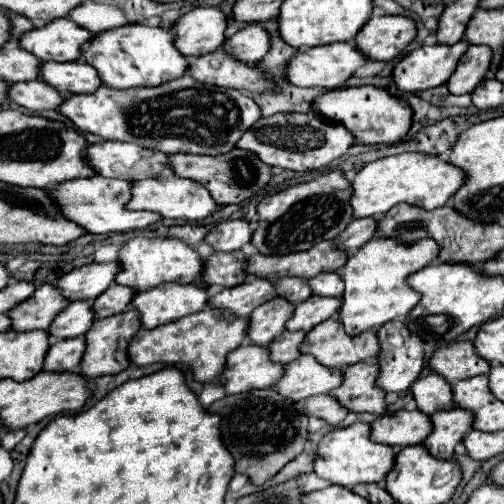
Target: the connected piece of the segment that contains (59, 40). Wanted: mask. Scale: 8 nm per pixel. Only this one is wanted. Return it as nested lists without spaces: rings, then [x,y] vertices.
[[[53,20],[47,22],[41,28],[35,28],[21,36],[21,46],[39,60],[49,62],[69,62],[79,60],[83,54],[83,44],[91,42],[93,34],[81,26],[77,26],[73,20]]]

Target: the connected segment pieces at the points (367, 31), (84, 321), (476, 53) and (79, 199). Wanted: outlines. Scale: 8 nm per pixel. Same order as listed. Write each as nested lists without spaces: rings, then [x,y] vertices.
[[[373,16],[355,38],[371,60],[389,62],[399,56],[415,38],[417,26],[409,16]]]
[[[75,302],[69,304],[63,312],[55,316],[49,326],[49,336],[55,338],[75,338],[85,336],[93,324],[93,312],[89,302]]]
[[[471,46],[463,60],[459,62],[459,68],[447,82],[447,88],[451,94],[471,94],[485,78],[489,66],[491,66],[491,48],[487,46]]]
[[[91,176],[91,178],[79,178],[69,180],[67,184],[57,184],[51,188],[51,198],[59,202],[61,212],[83,226],[91,234],[111,234],[111,232],[129,232],[129,230],[141,230],[151,226],[153,222],[161,220],[161,214],[149,212],[149,210],[127,210],[127,202],[131,200],[131,186],[129,180],[113,180],[103,176]]]

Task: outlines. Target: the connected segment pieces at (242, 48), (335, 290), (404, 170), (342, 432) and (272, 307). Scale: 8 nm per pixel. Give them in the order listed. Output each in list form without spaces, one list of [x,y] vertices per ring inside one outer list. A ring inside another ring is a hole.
[[[249,24],[223,44],[225,52],[231,52],[231,56],[247,62],[247,64],[257,64],[263,60],[263,56],[271,48],[271,38],[265,28],[259,24]]]
[[[323,272],[315,278],[311,278],[309,288],[315,296],[335,296],[339,298],[339,292],[343,292],[343,280],[339,280],[337,272]]]
[[[405,152],[397,156],[387,156],[363,166],[353,180],[353,196],[351,208],[353,218],[369,218],[379,216],[391,210],[397,204],[413,204],[425,210],[433,210],[445,206],[453,192],[461,188],[463,172],[449,162],[439,160],[437,156],[423,156],[419,152]]]
[[[355,422],[347,428],[335,428],[321,438],[313,460],[313,470],[319,478],[351,490],[355,484],[361,482],[383,482],[387,472],[391,470],[393,456],[395,452],[391,446],[377,444],[369,438],[369,424]]]
[[[273,298],[259,308],[255,308],[249,316],[247,326],[247,338],[251,344],[267,346],[279,332],[285,332],[285,322],[291,318],[293,304],[287,304],[287,300]]]

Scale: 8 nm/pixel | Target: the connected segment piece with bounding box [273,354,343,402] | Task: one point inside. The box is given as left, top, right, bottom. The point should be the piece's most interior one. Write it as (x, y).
(304, 377)

